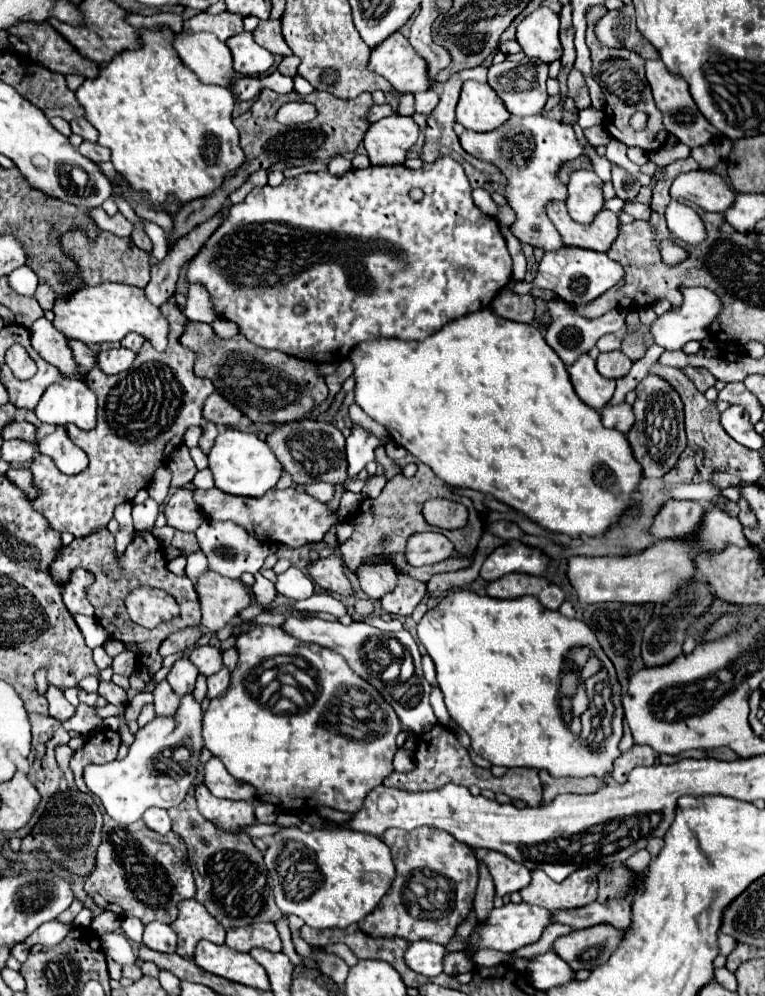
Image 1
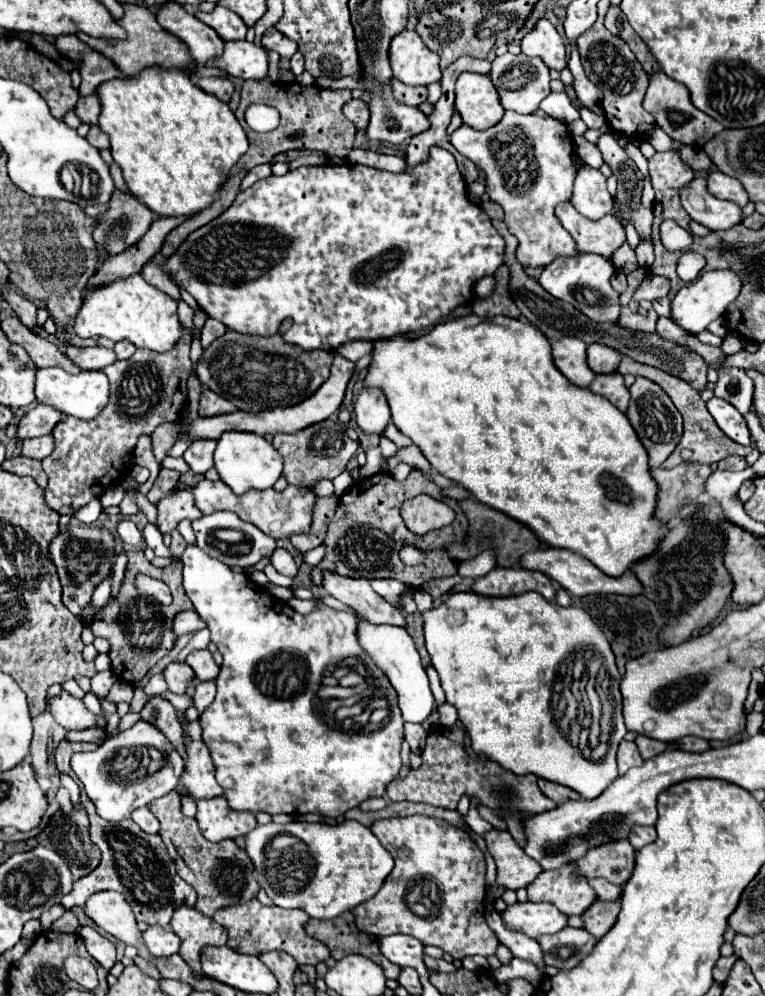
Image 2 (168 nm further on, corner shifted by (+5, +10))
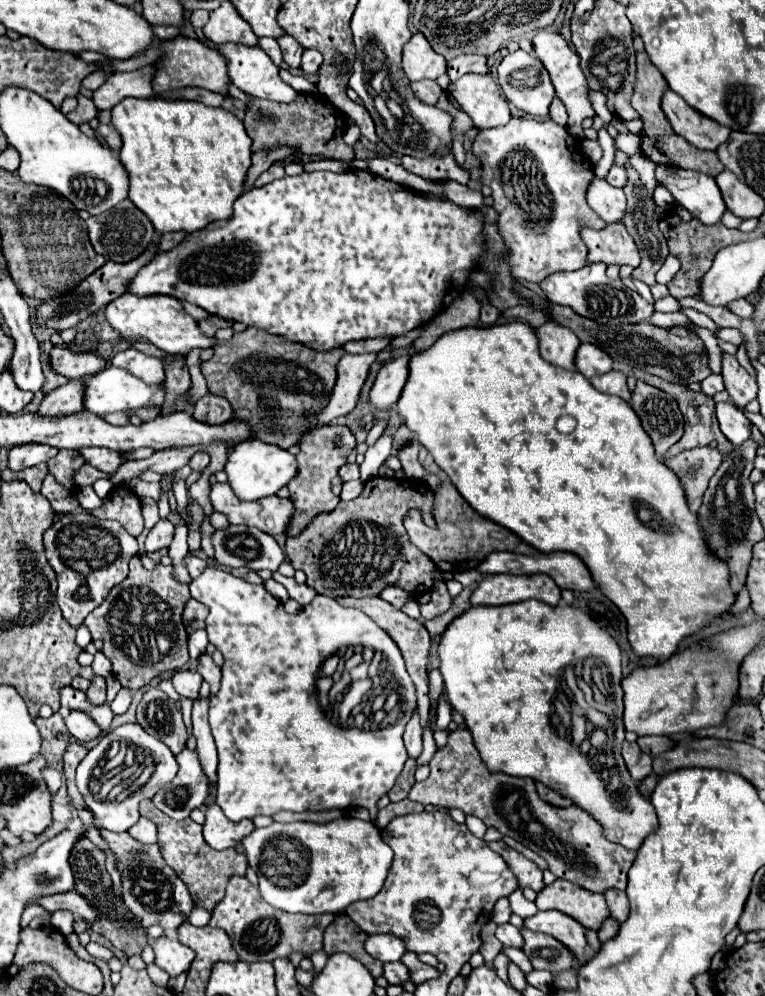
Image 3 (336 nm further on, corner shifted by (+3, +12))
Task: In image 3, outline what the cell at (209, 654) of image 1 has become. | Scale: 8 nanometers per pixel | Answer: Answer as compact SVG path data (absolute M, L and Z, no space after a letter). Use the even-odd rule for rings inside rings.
M202 654L198 660L198 674L210 684L210 692L216 694L220 690L220 666L214 664L212 656Z

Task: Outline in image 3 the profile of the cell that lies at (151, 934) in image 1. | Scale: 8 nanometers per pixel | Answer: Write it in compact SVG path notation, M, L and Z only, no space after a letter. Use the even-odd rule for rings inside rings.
M162 936L154 942L154 952L156 952L154 964L158 968L162 968L164 972L168 972L170 978L176 978L176 976L188 972L192 966L192 960L196 958L190 948L186 948L178 940L172 940L166 936Z

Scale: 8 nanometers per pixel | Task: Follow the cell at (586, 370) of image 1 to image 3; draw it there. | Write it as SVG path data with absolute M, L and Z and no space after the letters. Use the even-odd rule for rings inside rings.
M546 322L534 332L538 336L540 354L546 362L566 370L574 370L574 356L580 346L580 340L578 336L574 336L574 332L570 332L570 328L562 328L560 324Z

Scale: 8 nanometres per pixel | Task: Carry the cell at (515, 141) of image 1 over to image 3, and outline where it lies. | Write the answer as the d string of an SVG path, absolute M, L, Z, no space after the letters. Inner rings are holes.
M514 116L506 126L480 130L472 150L482 162L480 180L492 190L492 208L498 212L510 274L516 280L540 284L554 272L584 268L588 248L580 230L584 226L602 230L606 222L586 202L586 188L594 180L594 172L568 130L552 120L536 122Z

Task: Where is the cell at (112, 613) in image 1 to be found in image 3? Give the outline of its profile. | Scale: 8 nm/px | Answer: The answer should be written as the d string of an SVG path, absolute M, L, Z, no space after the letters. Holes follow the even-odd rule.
M134 556L130 574L120 588L112 588L106 600L86 616L84 624L92 636L102 638L102 654L112 662L112 674L124 688L136 692L162 672L180 670L188 662L188 634L182 624L182 610L188 600L188 586L172 578L172 566L160 564L148 572L142 568L140 558Z

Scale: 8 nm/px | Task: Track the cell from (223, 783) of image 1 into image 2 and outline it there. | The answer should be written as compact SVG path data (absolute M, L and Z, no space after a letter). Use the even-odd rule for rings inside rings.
M192 742L188 746L186 770L180 778L180 786L186 788L196 800L198 798L214 798L222 796L224 788L216 782L216 766L212 762L208 746L200 742Z

